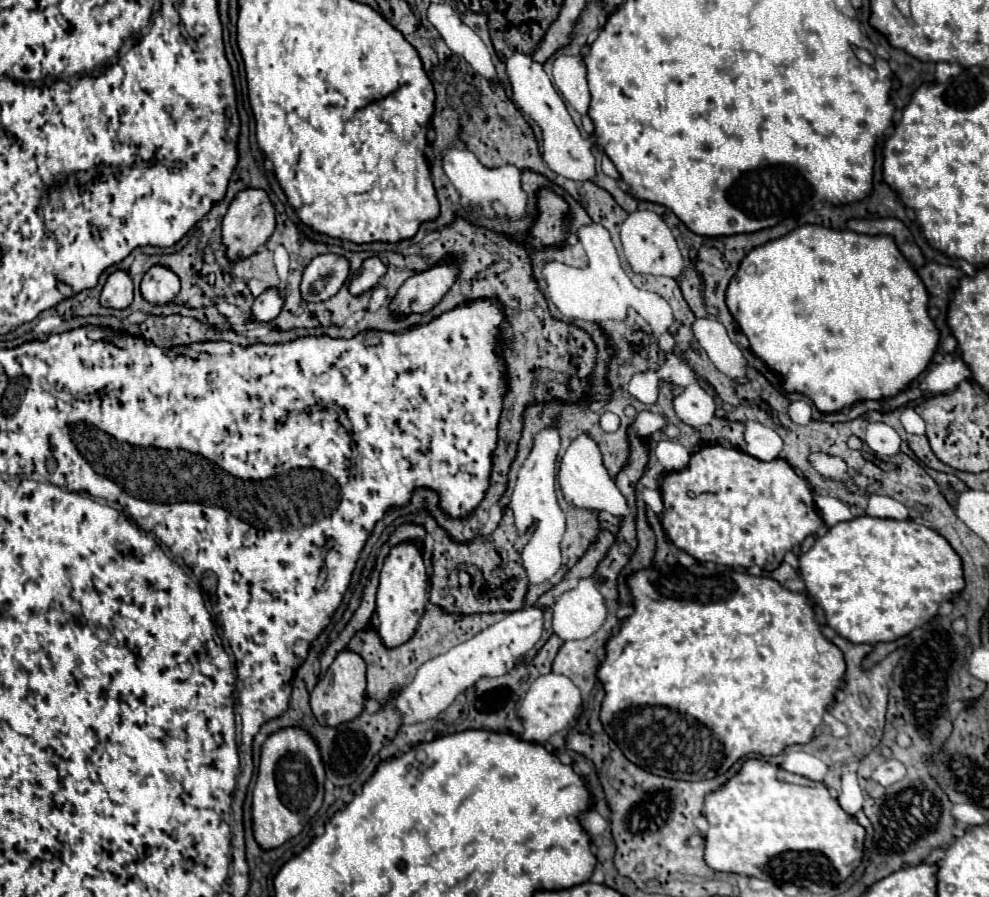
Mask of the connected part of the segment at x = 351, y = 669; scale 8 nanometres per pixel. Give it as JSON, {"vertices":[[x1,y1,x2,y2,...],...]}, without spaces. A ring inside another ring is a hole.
{"vertices":[[341,650,329,670,317,680,315,688,311,690,311,708,317,716,319,724,323,726,339,726,343,722,349,722,357,718,363,710,365,702,365,662,359,654,347,650]]}

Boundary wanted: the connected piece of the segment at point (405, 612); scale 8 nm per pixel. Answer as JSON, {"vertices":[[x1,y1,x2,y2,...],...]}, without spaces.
{"vertices":[[405,540,391,548,381,570,381,582,377,590,377,616,379,616,379,634,383,644,395,648,411,638,415,632,425,606,429,602,429,578,423,564,423,554,415,540]]}

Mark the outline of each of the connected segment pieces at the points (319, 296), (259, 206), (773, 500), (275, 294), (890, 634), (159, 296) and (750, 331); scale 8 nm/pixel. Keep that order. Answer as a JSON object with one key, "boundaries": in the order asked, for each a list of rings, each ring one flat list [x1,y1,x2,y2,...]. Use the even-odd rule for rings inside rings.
{"boundaries":[[[321,254,311,260,303,272,301,298,305,302,323,302,339,292,349,276,349,262,337,254]],[[255,188,239,192,223,218,223,246,227,250,227,260,239,262,243,258,253,256,257,248,269,240,273,230,275,230,275,208,269,196,263,190]],[[701,444,697,452,691,454,689,466,681,472,667,472,661,480,663,514,661,526,671,542,699,562,713,562,723,566,743,566,749,568,753,562,771,572,781,562,787,550,801,544,805,536,815,534,823,520,815,512,813,494,805,478,801,478,785,460,763,462,743,450,725,448,719,444]],[[271,288,267,292,263,292,251,306,251,318,255,322,271,322,273,318,277,318,277,314,283,308,283,296,279,290]],[[859,516,819,534,807,552,799,554,799,574,811,598,823,608,827,624,849,642,879,644,907,636,937,614,941,602,951,600,965,586,961,558,935,530,915,520]],[[153,266,143,276,141,294,149,304,169,304,179,294,179,278,165,266]],[[817,224,797,226,795,230,791,230,785,236,753,248,741,260,735,276,729,280,729,286,725,290,725,302,727,302,731,316,735,318,737,326,739,326,739,330,747,336,751,352,759,360,763,360,771,372,781,376,781,386,787,392,797,392,797,394,809,396,821,412,839,412,859,400,881,400,881,398,895,396,915,376,919,376,927,368,927,364,931,362,931,358,937,350,937,344,939,344,939,332,927,314,929,294,927,294,921,278,917,276,915,268,903,258,903,254,897,250,893,238,889,238,889,236,865,236,865,234,857,234,853,230,831,230,831,228,817,226]]]}

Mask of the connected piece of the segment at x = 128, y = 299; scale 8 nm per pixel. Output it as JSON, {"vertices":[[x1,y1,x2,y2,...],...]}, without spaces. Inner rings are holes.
{"vertices":[[113,272,107,278,107,284,103,286,99,302,105,308,115,308,115,310,127,308,133,302,133,282,131,282,131,276,127,272]]}

